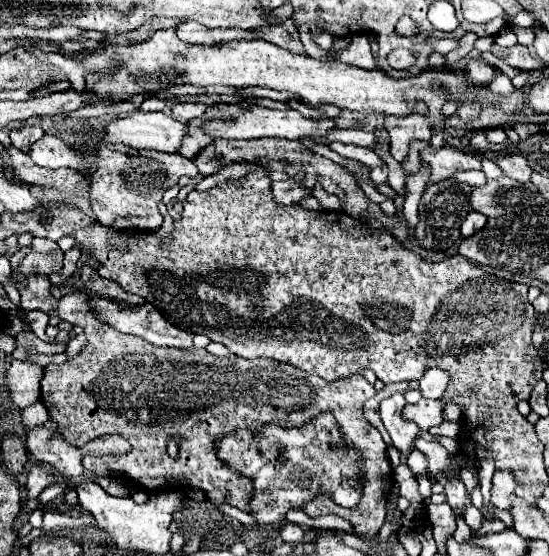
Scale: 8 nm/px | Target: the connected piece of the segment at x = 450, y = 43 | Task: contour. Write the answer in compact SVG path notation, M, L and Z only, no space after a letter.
M427 39L427 43L431 43L431 45L433 45L433 49L435 49L435 51L439 51L439 53L443 53L443 55L447 55L449 51L453 51L453 49L457 49L457 47L459 47L459 41L455 41L455 39L443 39L443 41Z

